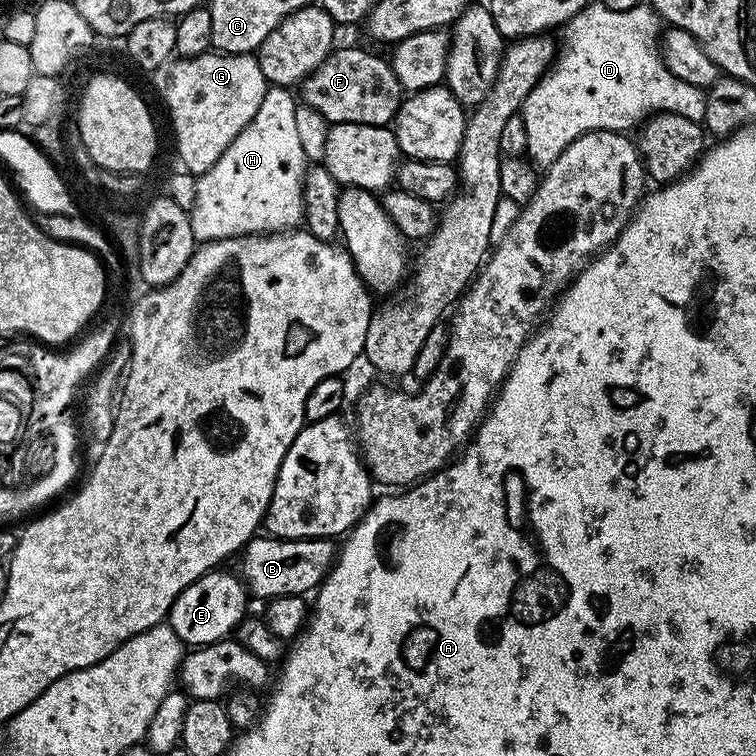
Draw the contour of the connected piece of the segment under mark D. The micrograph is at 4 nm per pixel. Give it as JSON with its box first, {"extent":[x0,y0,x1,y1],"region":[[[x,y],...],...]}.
{"extent":[518,2,706,166],"region":[[[594,2],[590,6],[586,6],[574,14],[574,18],[569,20],[566,25],[568,31],[568,49],[561,51],[555,66],[545,74],[541,80],[534,86],[534,90],[530,90],[530,94],[524,99],[524,107],[520,109],[518,115],[526,122],[526,146],[528,147],[526,156],[533,165],[547,166],[553,164],[558,158],[558,154],[562,154],[562,150],[566,150],[566,146],[570,146],[570,142],[574,142],[582,134],[587,132],[597,132],[598,130],[610,130],[611,132],[627,133],[628,128],[643,125],[649,117],[658,112],[673,112],[680,114],[684,118],[690,118],[696,121],[703,121],[706,114],[706,96],[703,91],[694,86],[690,86],[690,82],[682,82],[682,78],[674,78],[674,74],[670,74],[670,70],[664,64],[664,59],[660,57],[660,45],[657,37],[652,36],[636,36],[636,28],[656,28],[661,27],[662,21],[656,9],[647,3],[640,3],[630,10],[610,10],[603,2]]]}

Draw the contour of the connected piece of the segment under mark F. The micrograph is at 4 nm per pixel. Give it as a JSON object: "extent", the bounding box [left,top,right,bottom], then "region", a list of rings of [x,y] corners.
{"extent":[300,46,404,127],"region":[[[348,46],[333,49],[331,55],[324,60],[300,85],[301,101],[321,114],[329,125],[341,124],[342,122],[358,122],[360,125],[378,125],[387,127],[395,121],[397,110],[404,101],[404,91],[394,74],[391,63],[368,50]]]}

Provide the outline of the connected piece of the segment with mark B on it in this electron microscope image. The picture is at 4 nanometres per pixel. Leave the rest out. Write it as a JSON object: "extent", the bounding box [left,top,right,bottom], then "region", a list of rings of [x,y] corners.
{"extent":[242,534,337,602],"region":[[[257,534],[242,549],[242,579],[247,591],[253,597],[261,596],[261,601],[264,602],[286,594],[304,596],[319,588],[335,564],[337,555],[337,545],[323,536],[315,536],[309,540],[279,540],[277,536]]]}

